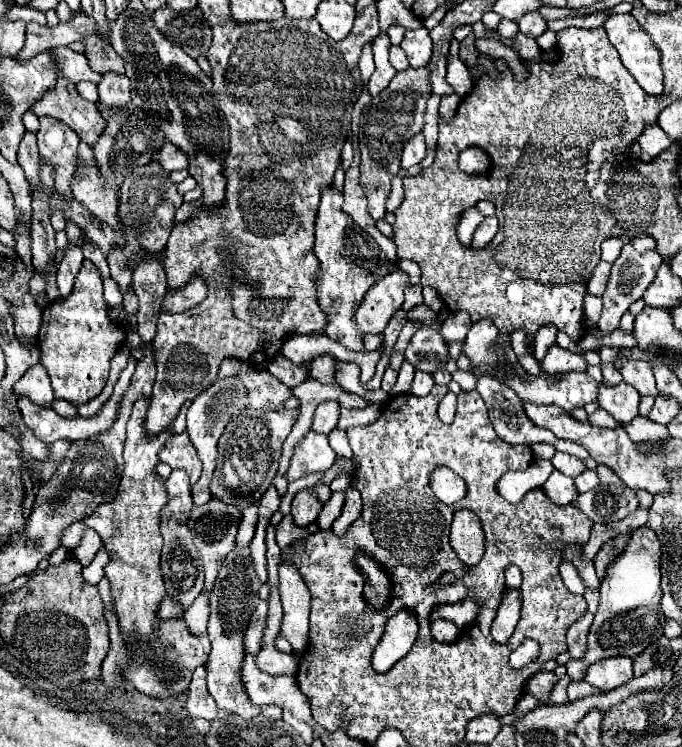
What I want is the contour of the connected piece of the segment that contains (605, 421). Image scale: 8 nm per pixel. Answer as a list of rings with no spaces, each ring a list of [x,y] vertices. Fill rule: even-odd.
[[[598,408],[594,414],[590,414],[590,416],[588,416],[588,422],[601,428],[615,428],[619,425],[616,420],[614,420],[608,412],[604,412],[602,408]]]

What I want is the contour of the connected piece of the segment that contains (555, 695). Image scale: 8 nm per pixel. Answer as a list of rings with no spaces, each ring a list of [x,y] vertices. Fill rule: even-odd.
[[[560,678],[560,680],[558,680],[558,684],[556,684],[556,686],[554,686],[554,690],[552,690],[550,702],[554,702],[554,704],[564,704],[564,702],[568,702],[566,688],[568,688],[568,684],[570,684],[570,682],[572,682],[570,678]]]

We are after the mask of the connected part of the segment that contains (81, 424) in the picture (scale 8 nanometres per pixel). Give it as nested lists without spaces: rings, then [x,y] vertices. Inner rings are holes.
[[[130,360],[130,364],[120,372],[120,378],[118,378],[118,382],[116,382],[116,386],[114,386],[114,392],[112,392],[112,396],[106,400],[104,408],[100,408],[100,412],[94,414],[94,416],[90,416],[90,418],[82,418],[82,416],[64,418],[64,416],[56,414],[50,406],[38,406],[38,404],[30,402],[28,398],[20,398],[20,400],[18,400],[18,406],[20,406],[20,412],[22,412],[22,420],[24,420],[24,424],[34,432],[36,438],[40,438],[40,440],[44,440],[44,442],[48,442],[48,444],[52,444],[52,442],[56,442],[56,440],[82,440],[84,436],[94,436],[94,434],[98,434],[98,432],[104,432],[104,430],[112,428],[112,420],[116,420],[116,408],[118,408],[118,404],[120,404],[120,396],[124,396],[124,388],[128,388],[130,378],[132,378],[132,374],[134,374],[134,368],[136,368],[136,362]]]

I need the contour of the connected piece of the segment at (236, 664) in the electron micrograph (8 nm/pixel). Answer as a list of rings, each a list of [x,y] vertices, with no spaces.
[[[236,546],[226,556],[222,570],[216,578],[216,584],[212,588],[212,594],[210,594],[212,614],[208,620],[208,636],[212,640],[212,652],[206,662],[206,670],[208,670],[206,680],[208,680],[208,692],[216,700],[218,708],[232,712],[232,714],[246,716],[246,718],[260,714],[260,708],[248,700],[248,694],[244,692],[244,686],[240,684],[240,664],[244,660],[244,642],[242,640],[244,640],[246,624],[248,624],[256,604],[260,602],[260,598],[256,596],[258,588],[260,588],[260,580],[256,578],[250,550]]]

